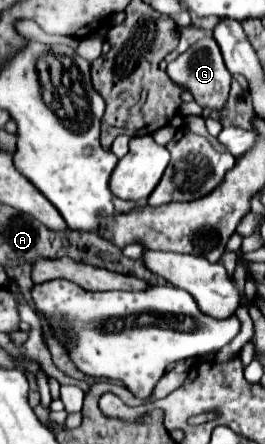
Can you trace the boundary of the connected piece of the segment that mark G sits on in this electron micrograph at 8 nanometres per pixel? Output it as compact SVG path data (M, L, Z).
M204 38L204 40L198 40L196 44L192 44L184 54L180 54L174 62L168 64L166 72L176 84L190 90L194 94L194 100L200 106L210 106L210 108L222 108L224 106L224 102L228 98L232 76L230 76L226 64L222 60L222 54L220 54L214 38Z

